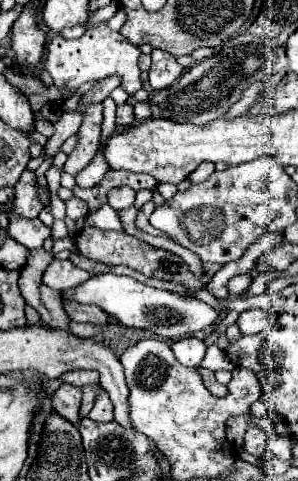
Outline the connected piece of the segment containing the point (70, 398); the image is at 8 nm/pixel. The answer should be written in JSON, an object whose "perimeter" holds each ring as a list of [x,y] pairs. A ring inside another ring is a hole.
{"perimeter":[[[60,383],[60,387],[54,391],[52,395],[52,407],[66,417],[72,423],[78,423],[78,409],[80,409],[80,399],[82,399],[82,391],[80,387],[68,385],[68,383]]]}

